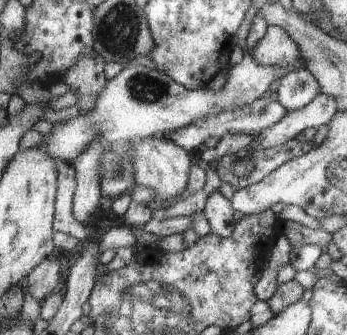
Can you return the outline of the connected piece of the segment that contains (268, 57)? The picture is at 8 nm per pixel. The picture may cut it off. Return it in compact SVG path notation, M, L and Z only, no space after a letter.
M268 25L263 38L257 42L255 48L250 50L253 60L261 66L273 65L291 66L293 68L300 64L303 68L302 53L299 45L287 34L283 27L277 25Z

